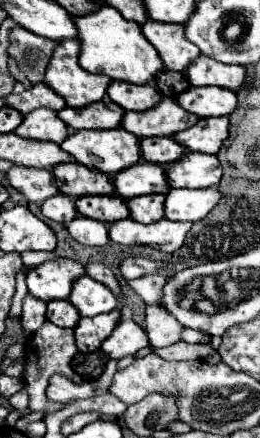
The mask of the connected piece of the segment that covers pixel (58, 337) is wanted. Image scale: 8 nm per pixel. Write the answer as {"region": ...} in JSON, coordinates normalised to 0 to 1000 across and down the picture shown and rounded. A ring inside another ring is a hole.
{"region":[[[173,733],[173,742],[127,760],[104,783],[96,783],[96,852],[88,852],[88,879],[112,897],[112,934],[135,943],[165,943],[165,947],[196,947],[219,943],[235,934],[250,934],[265,920],[219,920],[181,911],[181,884],[188,884],[188,865],[204,856],[242,856],[258,865],[273,865],[281,874],[319,874],[319,865],[304,861],[304,852],[288,852],[273,842],[273,820],[296,806],[296,788],[288,788],[288,765],[281,751],[235,751],[219,742],[204,742],[196,733]]]}

